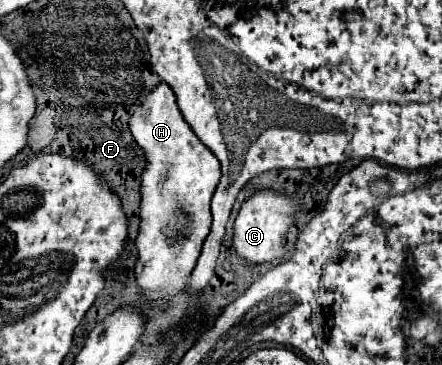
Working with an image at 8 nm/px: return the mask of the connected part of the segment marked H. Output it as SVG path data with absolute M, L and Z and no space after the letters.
M160 82L134 112L130 132L148 162L142 174L142 222L136 238L138 260L134 266L136 280L146 304L166 306L188 282L210 232L210 198L220 180L220 162L184 122L176 96L166 82Z

